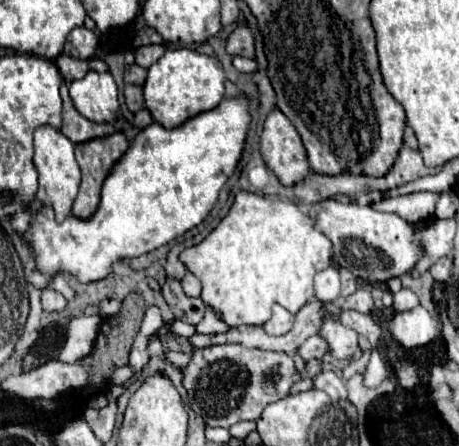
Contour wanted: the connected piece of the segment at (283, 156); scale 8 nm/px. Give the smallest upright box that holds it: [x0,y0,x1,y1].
[261,109,309,185]

